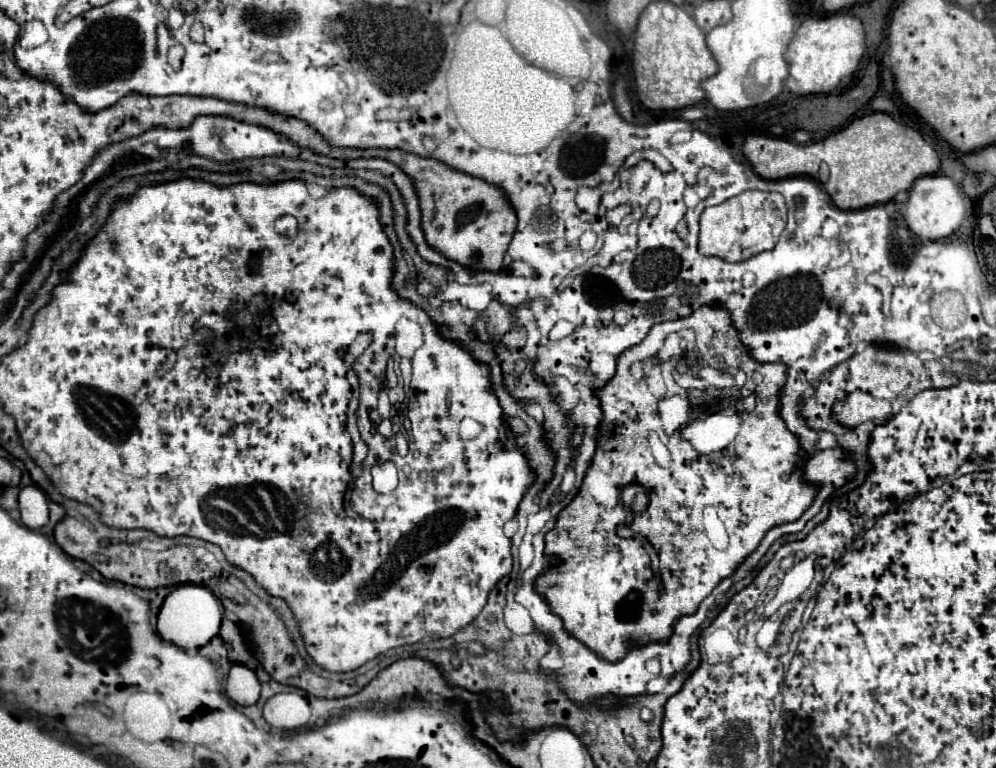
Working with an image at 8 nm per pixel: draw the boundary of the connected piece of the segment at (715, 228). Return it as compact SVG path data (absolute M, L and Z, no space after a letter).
M746 190L718 206L710 206L700 218L700 242L698 250L704 256L716 256L726 262L742 262L760 252L772 250L786 228L788 208L784 196L778 192Z

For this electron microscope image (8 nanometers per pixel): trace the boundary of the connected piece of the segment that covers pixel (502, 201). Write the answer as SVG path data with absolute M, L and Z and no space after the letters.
M264 110L264 116L256 118L256 124L266 126L274 132L286 134L292 142L312 148L318 154L332 156L332 158L386 158L400 166L416 186L416 192L420 196L420 208L422 208L422 228L426 234L426 240L430 246L440 250L446 258L460 262L466 268L472 270L500 270L508 244L516 232L516 212L504 194L502 188L488 184L482 178L464 174L460 170L454 170L446 166L440 160L434 158L422 158L410 152L402 152L398 148L334 148L310 128L310 124L302 124L302 120L294 120L294 116L282 116L278 112Z

